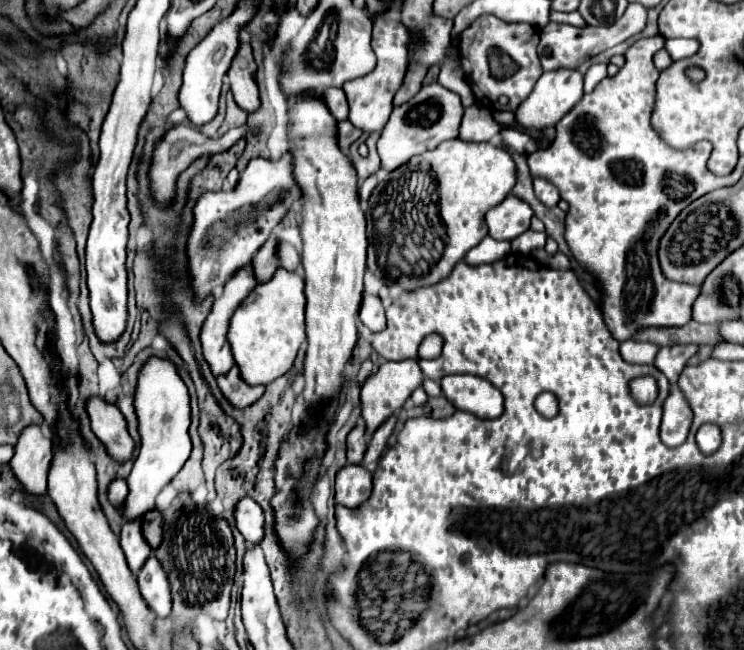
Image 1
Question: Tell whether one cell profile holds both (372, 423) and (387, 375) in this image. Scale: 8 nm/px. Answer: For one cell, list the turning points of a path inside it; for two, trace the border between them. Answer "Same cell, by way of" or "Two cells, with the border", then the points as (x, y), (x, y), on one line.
Same cell, by way of (374, 420), (379, 399)

